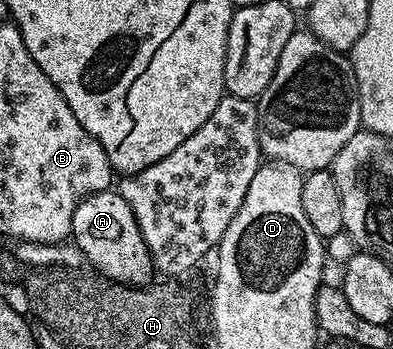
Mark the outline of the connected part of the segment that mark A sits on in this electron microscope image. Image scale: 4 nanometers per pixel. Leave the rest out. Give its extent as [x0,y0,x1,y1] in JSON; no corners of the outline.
[70,191,155,286]

